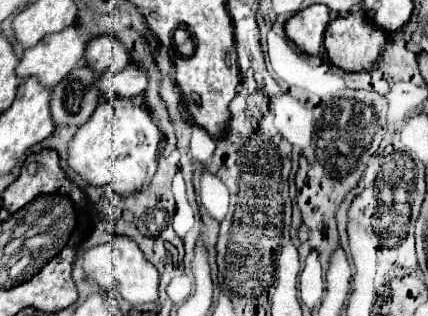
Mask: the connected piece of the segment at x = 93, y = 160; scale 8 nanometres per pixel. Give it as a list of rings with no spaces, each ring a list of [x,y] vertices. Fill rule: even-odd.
[[[116,97],[96,107],[90,119],[76,131],[68,147],[68,165],[90,185],[106,185],[118,195],[142,191],[158,167],[162,131],[146,105]]]

